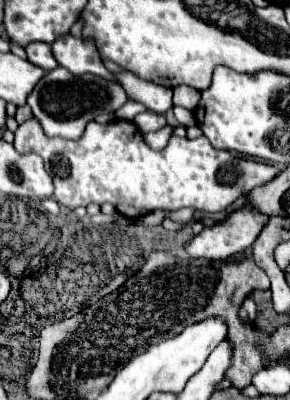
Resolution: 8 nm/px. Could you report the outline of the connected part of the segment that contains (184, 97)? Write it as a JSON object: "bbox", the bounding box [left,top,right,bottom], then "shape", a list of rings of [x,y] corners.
{"bbox":[173,87,199,111],"shape":[[[173,87],[173,105],[181,105],[189,111],[193,111],[197,107],[199,101],[199,91],[189,89],[189,87]]]}

